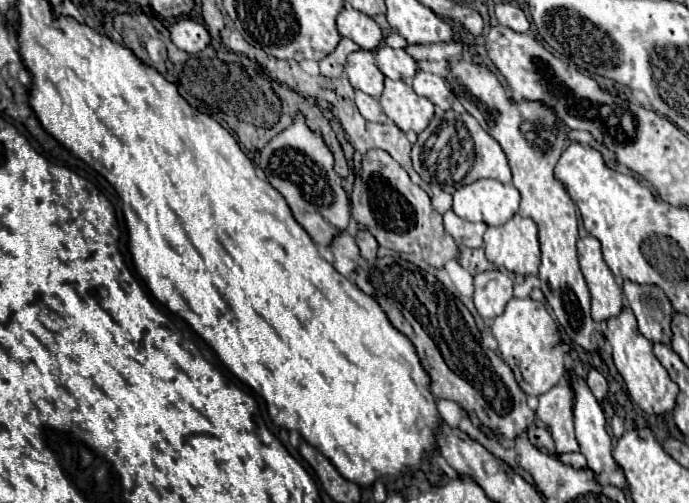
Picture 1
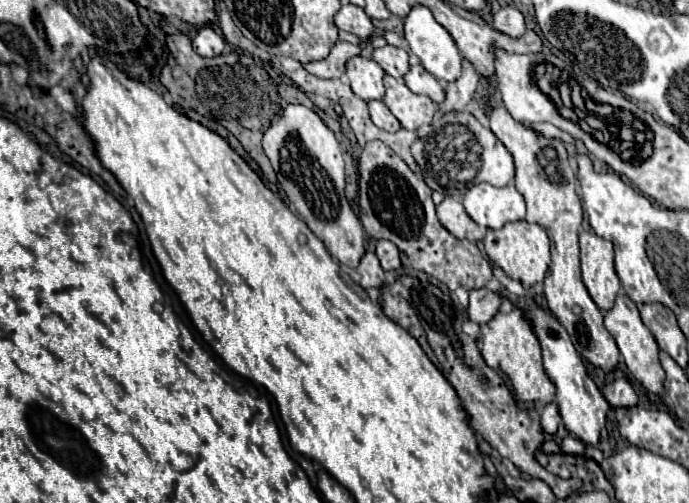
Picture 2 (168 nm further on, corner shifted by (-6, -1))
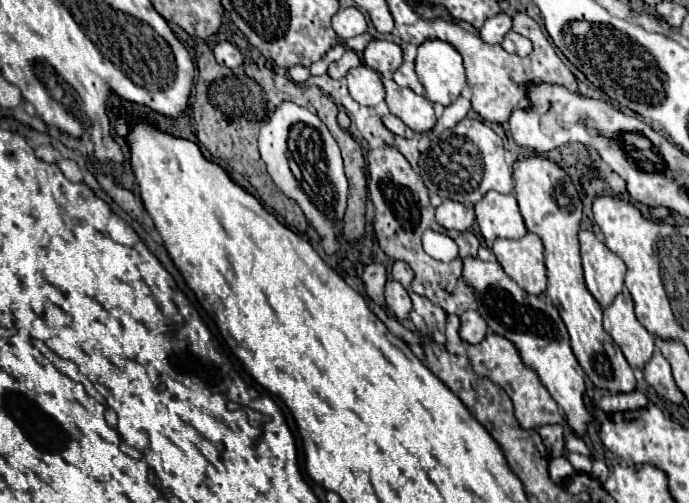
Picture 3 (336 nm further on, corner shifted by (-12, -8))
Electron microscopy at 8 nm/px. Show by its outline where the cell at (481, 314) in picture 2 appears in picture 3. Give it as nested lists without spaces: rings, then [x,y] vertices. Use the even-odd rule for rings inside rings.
[[[468,310],[460,316],[462,320],[462,326],[460,326],[460,336],[462,340],[470,342],[470,344],[478,344],[480,340],[484,340],[486,336],[486,330],[488,330],[488,324],[486,320],[480,316],[478,310]]]

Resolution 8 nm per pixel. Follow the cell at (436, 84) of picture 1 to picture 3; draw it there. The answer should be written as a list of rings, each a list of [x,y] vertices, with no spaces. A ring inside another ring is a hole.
[[[404,62],[404,64],[394,72],[392,78],[394,78],[394,82],[396,82],[398,86],[410,88],[410,90],[414,90],[414,92],[420,94],[420,96],[426,94],[426,92],[424,92],[424,86],[422,86],[420,80],[418,80],[418,74],[416,74],[412,62]]]

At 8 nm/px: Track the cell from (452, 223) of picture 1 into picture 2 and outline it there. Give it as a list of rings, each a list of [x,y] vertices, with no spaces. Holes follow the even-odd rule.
[[[444,197],[444,201],[436,205],[436,213],[438,213],[440,223],[458,239],[482,241],[486,235],[486,229],[476,225],[464,211],[462,203],[456,201],[454,197]]]

